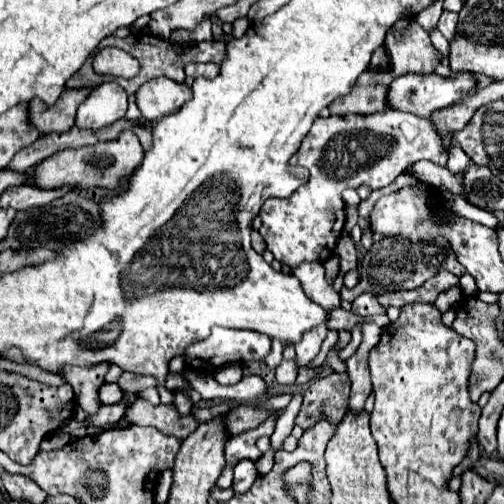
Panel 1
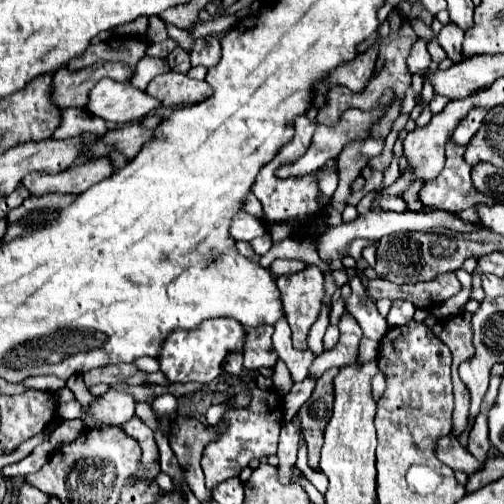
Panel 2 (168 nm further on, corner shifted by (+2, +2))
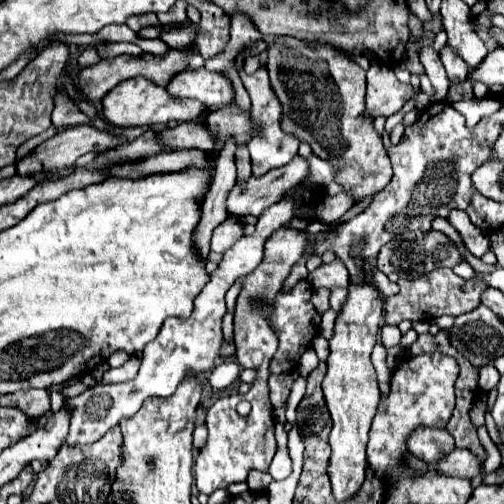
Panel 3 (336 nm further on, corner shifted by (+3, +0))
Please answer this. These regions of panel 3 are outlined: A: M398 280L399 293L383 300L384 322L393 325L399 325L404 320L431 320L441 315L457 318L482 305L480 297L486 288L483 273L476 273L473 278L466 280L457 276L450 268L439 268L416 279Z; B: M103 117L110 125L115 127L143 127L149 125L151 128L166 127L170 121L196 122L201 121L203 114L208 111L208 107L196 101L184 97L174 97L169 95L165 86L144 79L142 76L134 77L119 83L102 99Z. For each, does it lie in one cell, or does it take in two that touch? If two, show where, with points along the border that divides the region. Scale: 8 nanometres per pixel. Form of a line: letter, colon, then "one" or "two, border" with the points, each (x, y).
A: one
B: one

